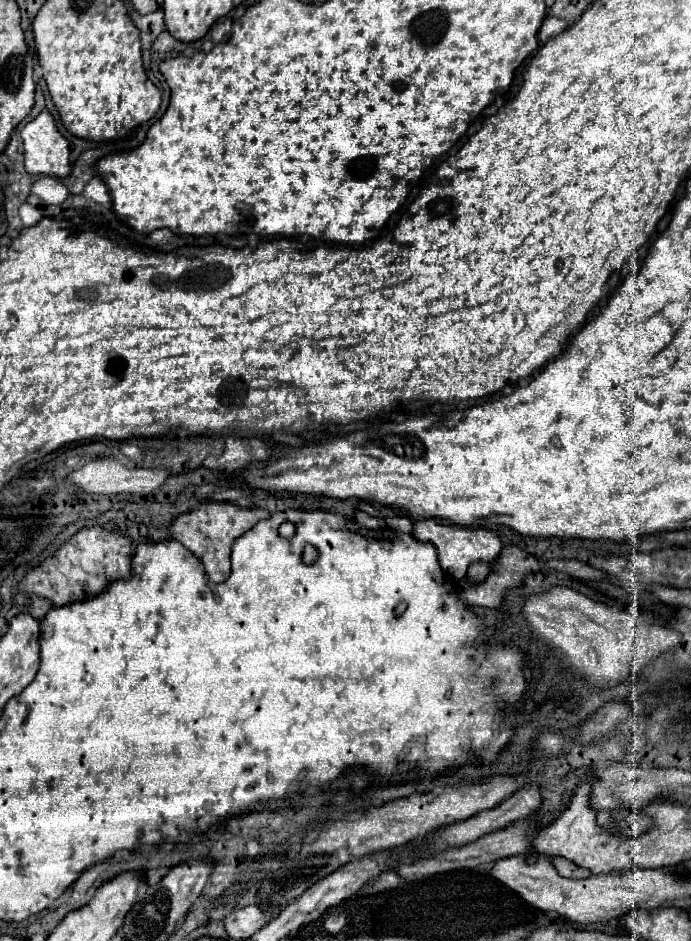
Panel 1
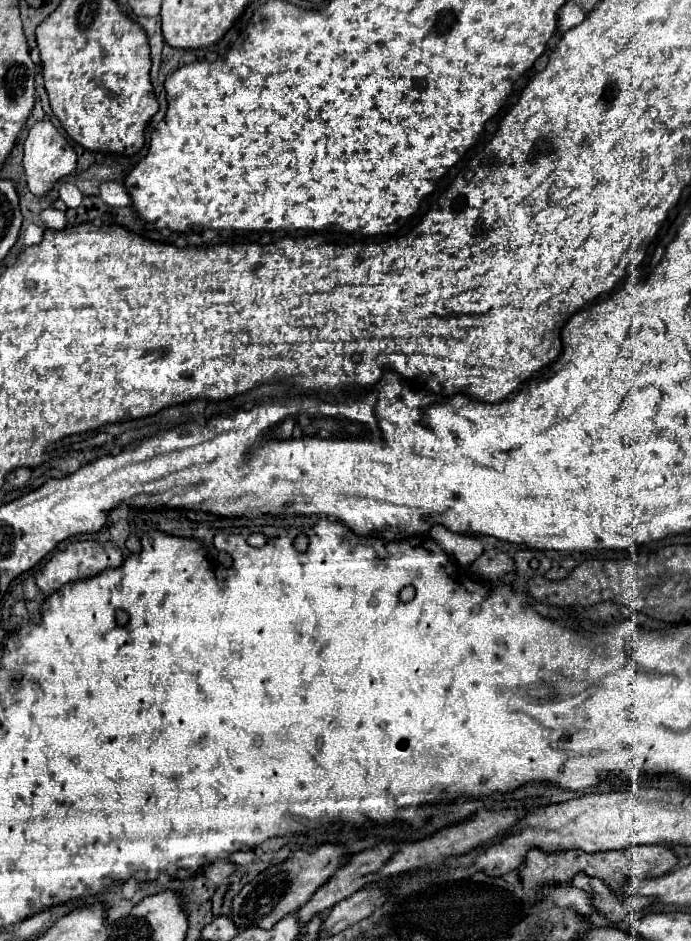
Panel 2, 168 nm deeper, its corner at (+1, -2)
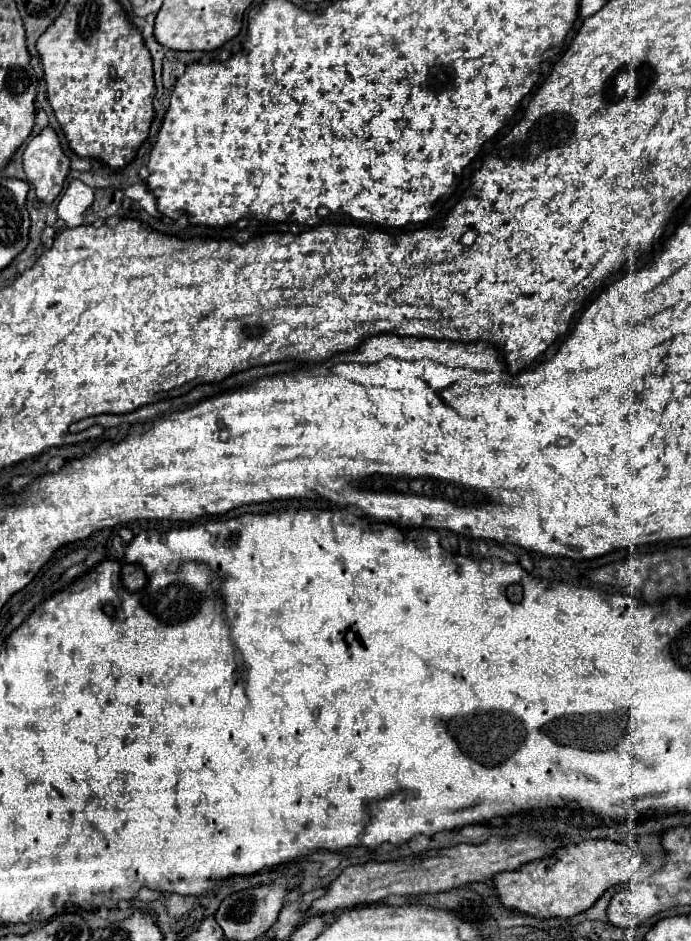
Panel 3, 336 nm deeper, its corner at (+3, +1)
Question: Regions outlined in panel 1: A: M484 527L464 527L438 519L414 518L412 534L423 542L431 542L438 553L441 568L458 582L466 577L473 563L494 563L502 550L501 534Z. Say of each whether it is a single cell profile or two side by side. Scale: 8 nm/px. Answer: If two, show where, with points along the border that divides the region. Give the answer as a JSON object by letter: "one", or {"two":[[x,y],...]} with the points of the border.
{"A":"one"}

